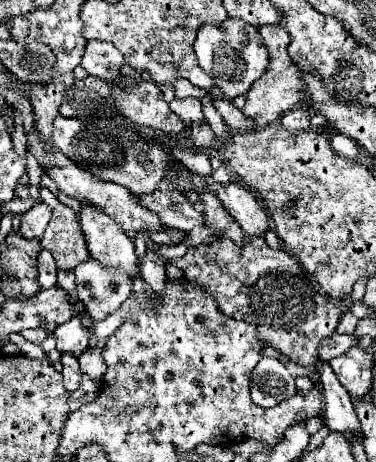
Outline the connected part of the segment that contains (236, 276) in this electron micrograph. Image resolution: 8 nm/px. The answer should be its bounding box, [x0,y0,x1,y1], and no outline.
[170,237,342,375]

